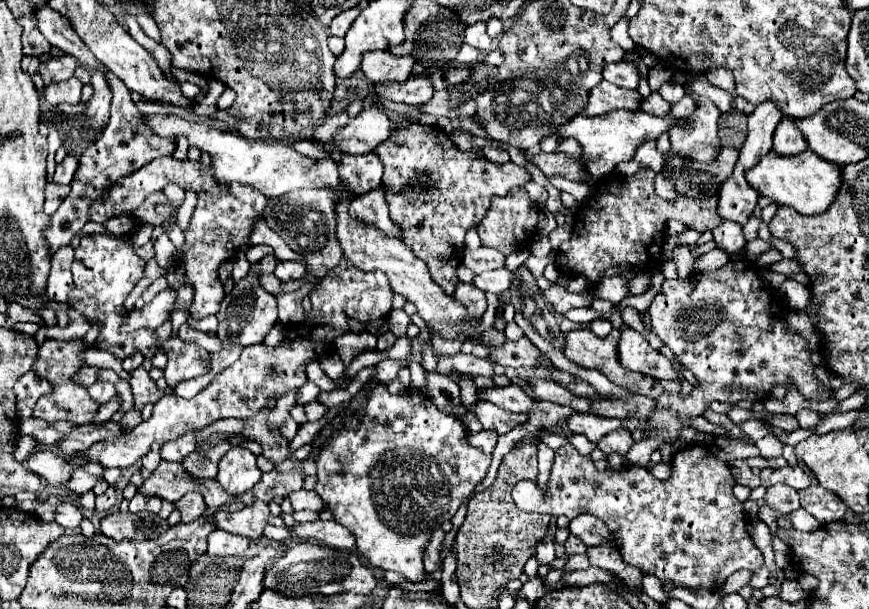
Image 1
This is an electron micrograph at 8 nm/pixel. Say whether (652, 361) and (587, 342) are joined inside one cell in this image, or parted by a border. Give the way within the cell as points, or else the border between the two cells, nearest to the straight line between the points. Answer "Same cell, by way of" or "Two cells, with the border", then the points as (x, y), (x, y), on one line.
Two cells, with the border (622, 331), (617, 344), (618, 361), (621, 363), (621, 366), (624, 366), (627, 370), (649, 375), (655, 380), (660, 380)

